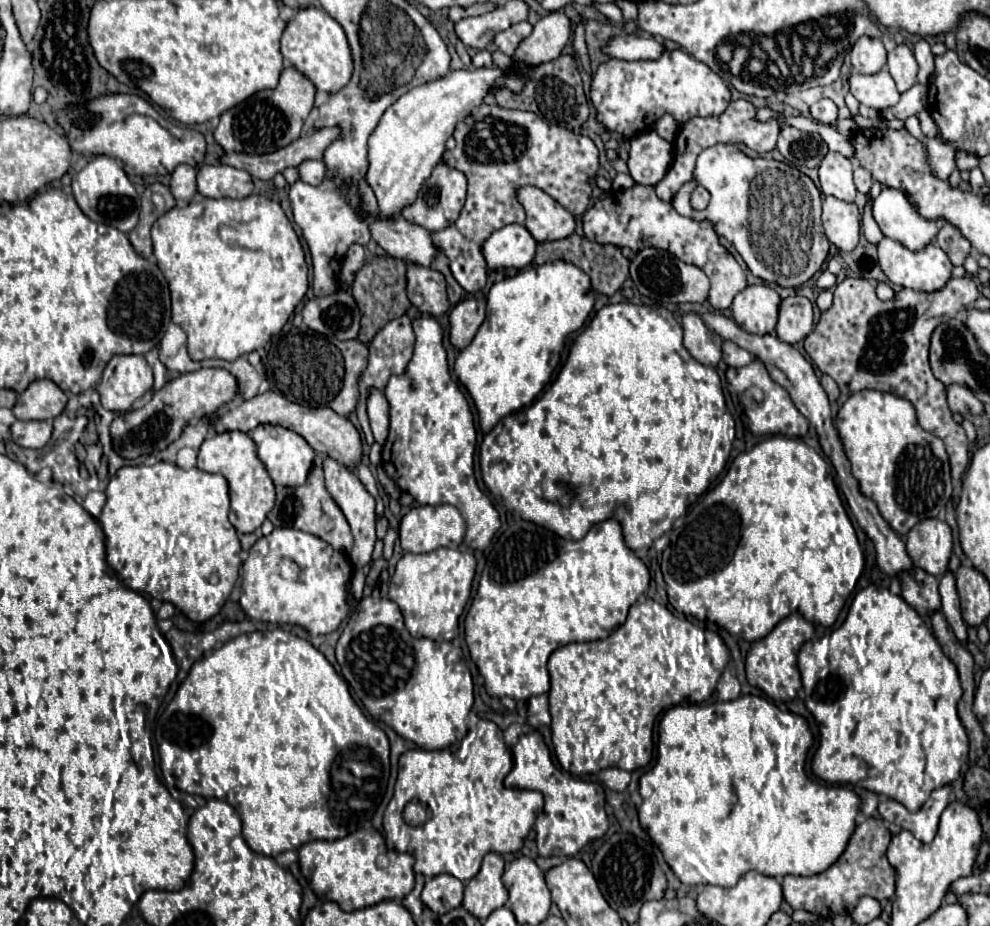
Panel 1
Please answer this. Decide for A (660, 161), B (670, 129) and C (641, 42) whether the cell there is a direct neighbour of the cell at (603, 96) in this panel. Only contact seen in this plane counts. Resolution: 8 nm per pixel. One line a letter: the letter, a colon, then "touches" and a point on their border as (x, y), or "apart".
A: touches (641, 132)
B: touches (669, 114)
C: touches (638, 59)

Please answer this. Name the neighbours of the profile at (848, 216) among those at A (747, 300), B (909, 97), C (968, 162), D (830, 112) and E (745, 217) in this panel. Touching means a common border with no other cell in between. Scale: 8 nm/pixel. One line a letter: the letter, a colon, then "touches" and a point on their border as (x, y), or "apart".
A: apart
B: apart
C: apart
D: apart
E: touches (825, 234)

